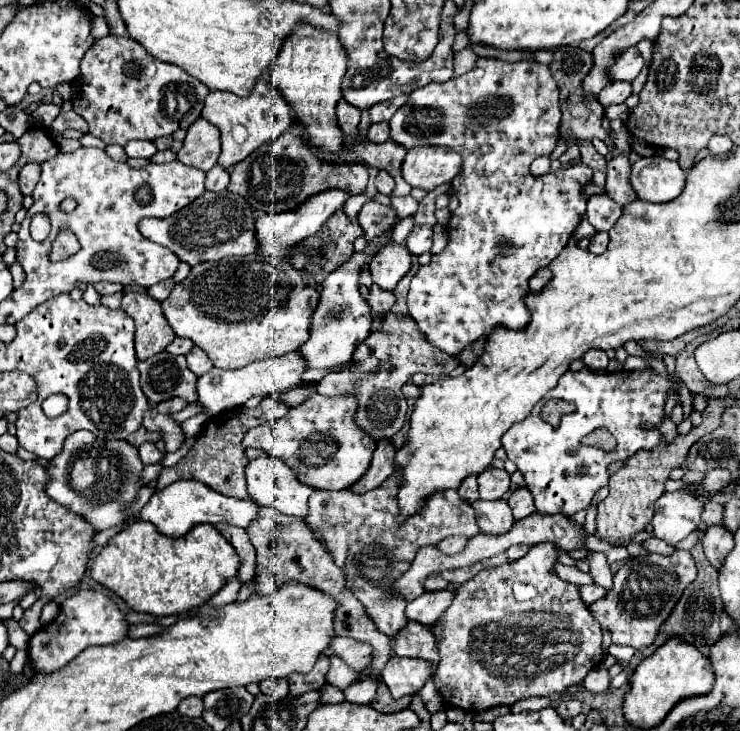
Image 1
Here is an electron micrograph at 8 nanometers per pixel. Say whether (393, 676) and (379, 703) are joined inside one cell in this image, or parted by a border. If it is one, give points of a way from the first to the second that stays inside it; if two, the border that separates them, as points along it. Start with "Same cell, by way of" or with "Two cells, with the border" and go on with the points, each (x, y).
Two cells, with the border (380, 682), (383, 682), (389, 688), (391, 697), (394, 697), (395, 699), (400, 699), (407, 695), (413, 695)

